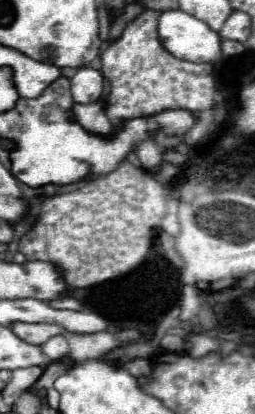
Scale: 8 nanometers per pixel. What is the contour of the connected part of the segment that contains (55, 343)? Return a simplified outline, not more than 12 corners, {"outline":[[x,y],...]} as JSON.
{"outline":[[56,335],[42,345],[42,353],[50,361],[68,355],[68,341]]}

